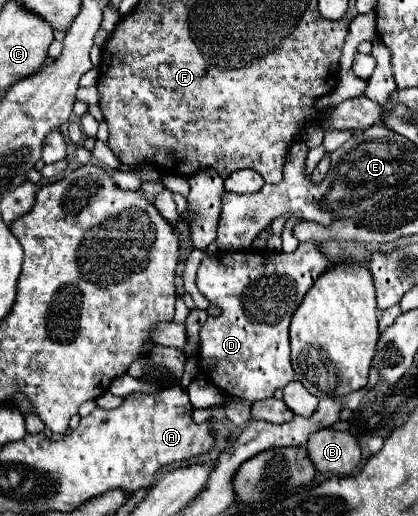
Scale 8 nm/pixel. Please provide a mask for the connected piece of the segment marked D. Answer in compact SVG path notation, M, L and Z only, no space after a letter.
M306 241L300 243L294 253L272 253L260 249L232 251L220 255L204 255L196 285L198 291L216 307L220 307L218 317L208 317L200 329L200 369L202 373L226 395L254 403L260 399L268 399L276 389L284 389L286 383L294 379L294 369L290 363L290 341L288 341L288 325L298 309L298 303L318 279L322 271L330 267L330 261L318 251L316 243Z

